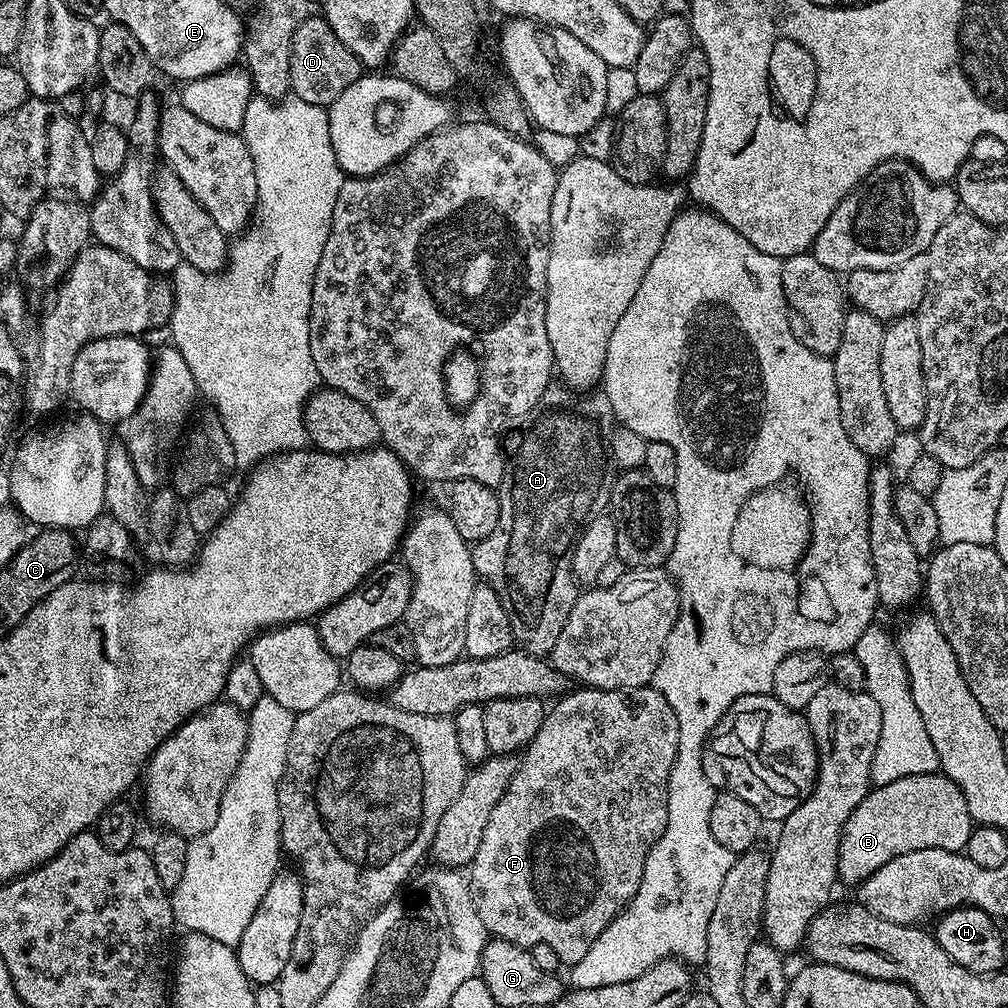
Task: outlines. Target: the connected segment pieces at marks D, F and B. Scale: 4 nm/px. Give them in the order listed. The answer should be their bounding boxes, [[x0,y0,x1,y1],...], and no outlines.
[[290,14,362,106],[470,686,678,966],[837,771,974,886]]

